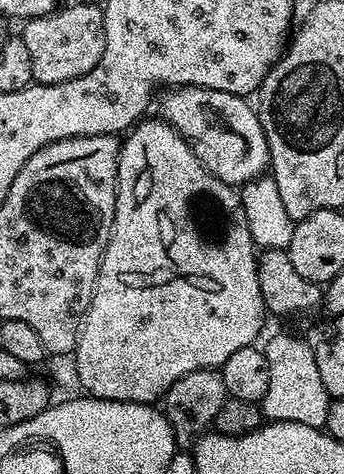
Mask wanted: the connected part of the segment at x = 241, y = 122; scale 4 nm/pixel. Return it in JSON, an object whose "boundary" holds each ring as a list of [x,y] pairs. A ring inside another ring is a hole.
{"boundary":[[[177,87],[174,89],[167,89],[162,92],[163,100],[160,101],[159,107],[161,118],[164,123],[168,123],[170,127],[178,133],[183,140],[185,140],[193,149],[193,153],[201,161],[201,165],[205,165],[205,169],[209,173],[213,173],[213,177],[217,177],[221,181],[232,185],[242,185],[244,183],[254,183],[256,179],[260,178],[268,170],[271,154],[269,153],[269,145],[265,141],[265,129],[261,129],[261,121],[259,120],[258,110],[254,106],[251,107],[246,98],[242,95],[234,95],[233,93],[221,93],[221,89],[209,89],[208,87]]]}

